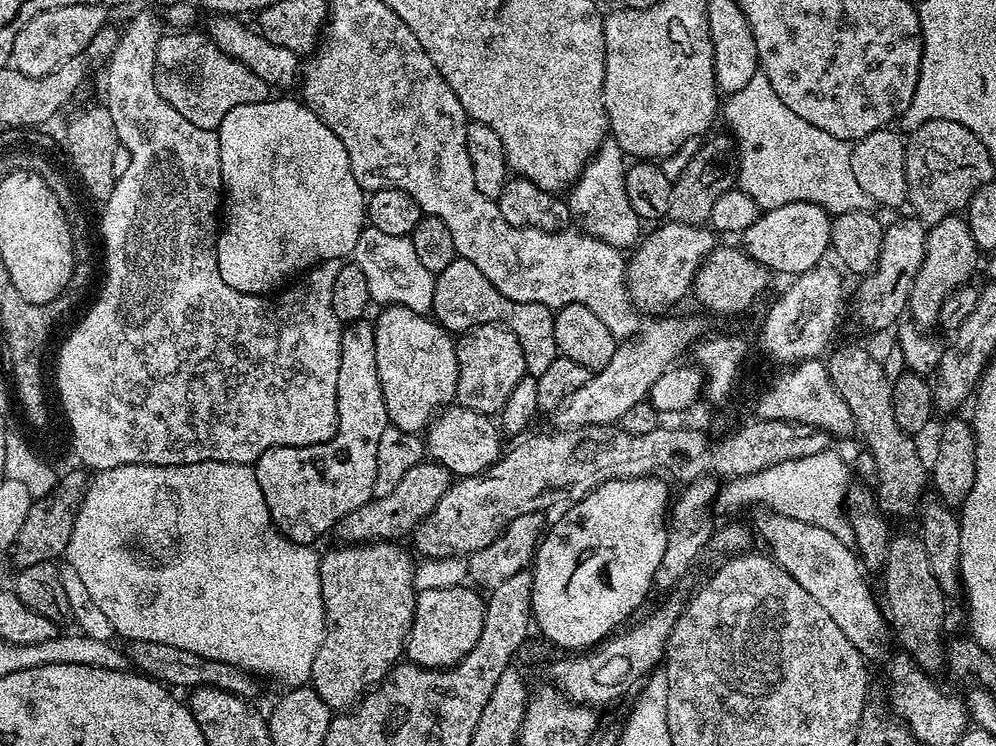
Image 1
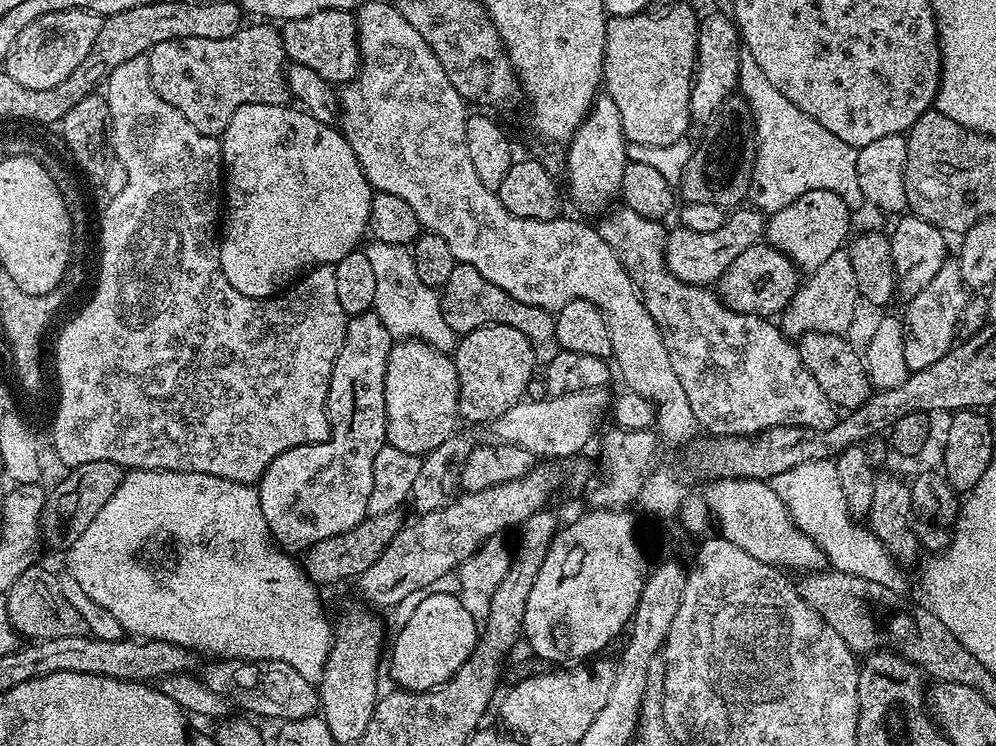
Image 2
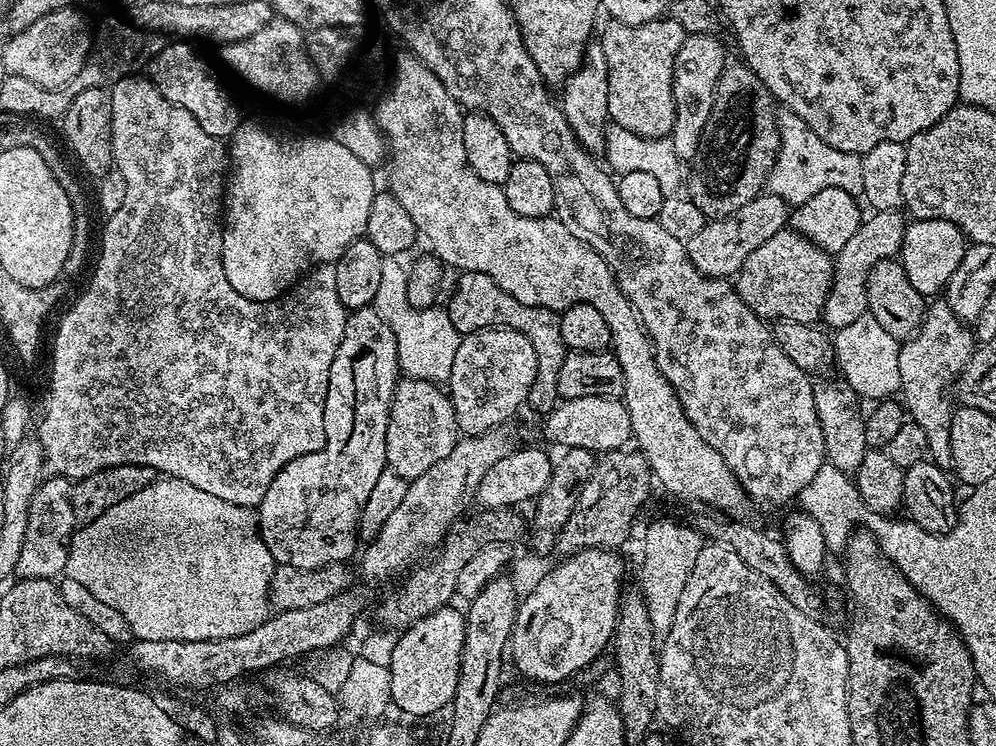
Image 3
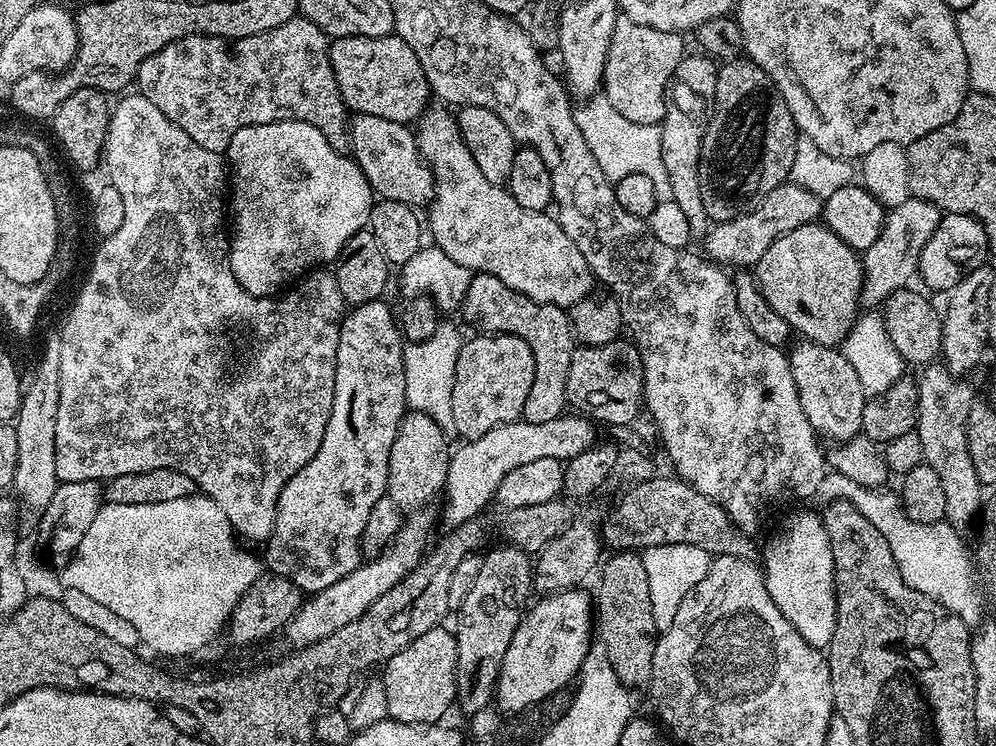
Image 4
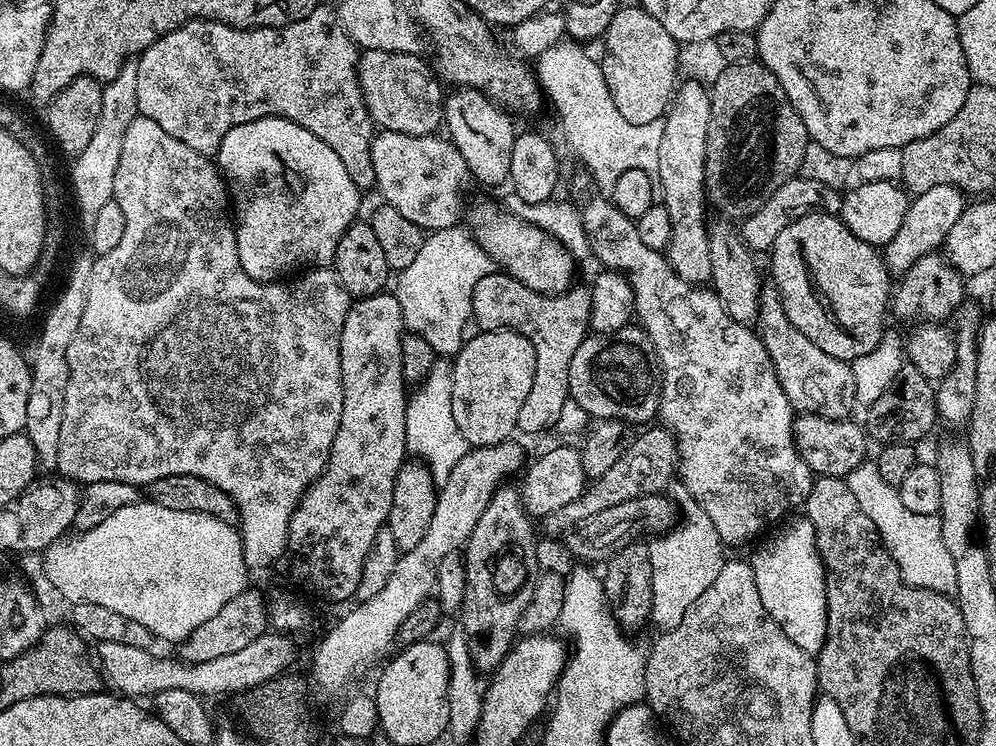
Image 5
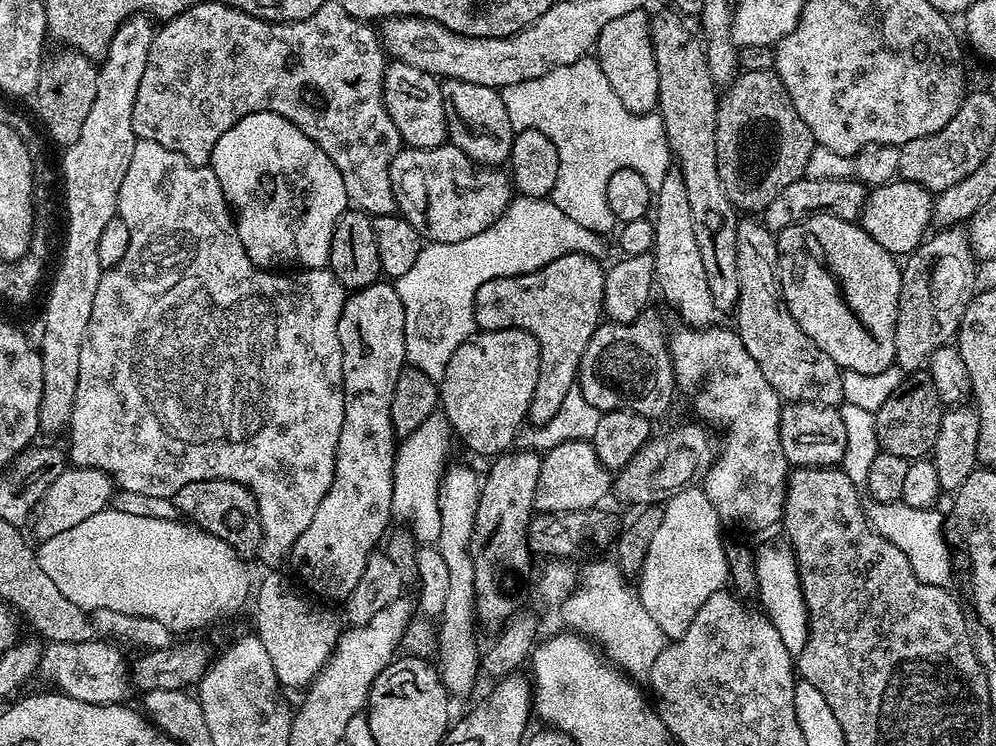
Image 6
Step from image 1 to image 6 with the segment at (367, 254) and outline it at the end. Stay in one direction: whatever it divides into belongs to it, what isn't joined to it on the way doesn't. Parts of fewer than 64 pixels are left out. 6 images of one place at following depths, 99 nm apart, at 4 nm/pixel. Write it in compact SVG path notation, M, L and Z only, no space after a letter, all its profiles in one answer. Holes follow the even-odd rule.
M442 414L426 418L414 434L403 437L396 449L394 462L394 494L392 495L393 517L403 522L417 545L435 545L438 534L442 530L442 514L440 513L440 479L449 463L448 439L454 433L448 426L448 420Z

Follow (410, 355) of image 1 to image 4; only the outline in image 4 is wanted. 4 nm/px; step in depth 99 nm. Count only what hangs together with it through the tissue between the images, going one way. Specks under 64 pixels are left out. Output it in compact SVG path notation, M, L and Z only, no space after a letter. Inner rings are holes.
M409 411L400 423L394 446L390 446L390 466L388 467L388 490L386 495L398 506L402 514L411 514L425 507L441 493L450 459L450 447L446 433L430 418L421 412Z

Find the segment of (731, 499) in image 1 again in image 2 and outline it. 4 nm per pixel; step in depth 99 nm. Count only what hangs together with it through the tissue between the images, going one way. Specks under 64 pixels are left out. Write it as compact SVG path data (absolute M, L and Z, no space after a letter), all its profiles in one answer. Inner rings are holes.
M815 460L794 466L773 476L770 483L778 498L782 498L792 521L807 536L814 538L814 542L824 552L825 561L833 569L878 582L899 594L904 592L905 569L888 553L871 528L848 515L846 498L842 498L842 486L838 486L838 470L833 461Z

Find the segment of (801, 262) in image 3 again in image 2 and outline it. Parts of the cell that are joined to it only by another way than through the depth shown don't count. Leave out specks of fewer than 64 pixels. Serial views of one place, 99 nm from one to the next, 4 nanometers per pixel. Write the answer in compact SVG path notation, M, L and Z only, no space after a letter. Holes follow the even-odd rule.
M761 242L750 246L750 250L742 250L742 254L738 254L738 258L734 258L730 266L726 266L714 285L714 291L730 310L776 318L792 301L801 283L801 273L792 260L786 258L786 254L782 254L777 248Z

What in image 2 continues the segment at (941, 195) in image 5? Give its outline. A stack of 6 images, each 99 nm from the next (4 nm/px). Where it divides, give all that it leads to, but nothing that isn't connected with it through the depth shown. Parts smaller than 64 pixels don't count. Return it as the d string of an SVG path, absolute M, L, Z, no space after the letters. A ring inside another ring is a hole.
M841 250L830 254L822 266L818 266L797 288L794 298L778 317L779 327L785 336L789 338L799 338L805 336L807 332L839 332L847 333L847 328L856 320L856 304L861 303L858 282L854 278L854 266L850 266L850 258L847 251Z

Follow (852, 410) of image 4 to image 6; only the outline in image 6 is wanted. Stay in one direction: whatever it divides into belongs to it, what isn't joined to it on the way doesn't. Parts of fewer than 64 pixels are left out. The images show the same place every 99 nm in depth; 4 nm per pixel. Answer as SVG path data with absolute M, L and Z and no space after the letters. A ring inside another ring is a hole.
M744 218L738 223L738 302L734 309L734 330L742 338L742 346L758 362L758 370L766 374L766 382L784 402L810 402L836 406L843 401L842 370L794 322L780 292L776 271L776 236L759 219Z

